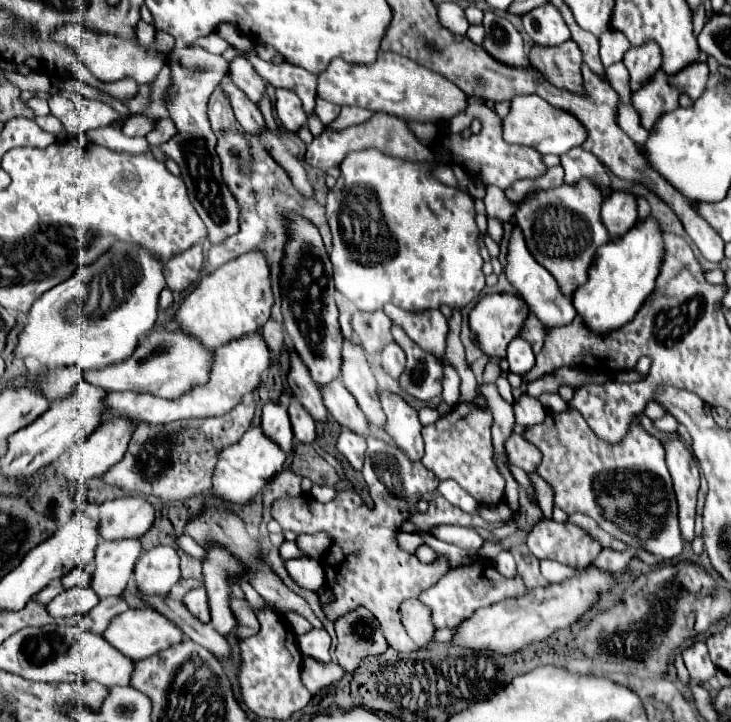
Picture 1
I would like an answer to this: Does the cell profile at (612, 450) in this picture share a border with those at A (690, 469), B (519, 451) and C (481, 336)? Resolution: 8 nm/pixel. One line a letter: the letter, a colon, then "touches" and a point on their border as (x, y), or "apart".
A: touches (674, 492)
B: touches (537, 448)
C: apart

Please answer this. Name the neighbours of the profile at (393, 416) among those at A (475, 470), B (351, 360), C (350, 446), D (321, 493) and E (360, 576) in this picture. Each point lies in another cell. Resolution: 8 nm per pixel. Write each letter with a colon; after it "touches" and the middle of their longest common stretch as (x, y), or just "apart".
A: touches (423, 443)
B: touches (380, 408)
C: apart
D: apart
E: touches (408, 457)

